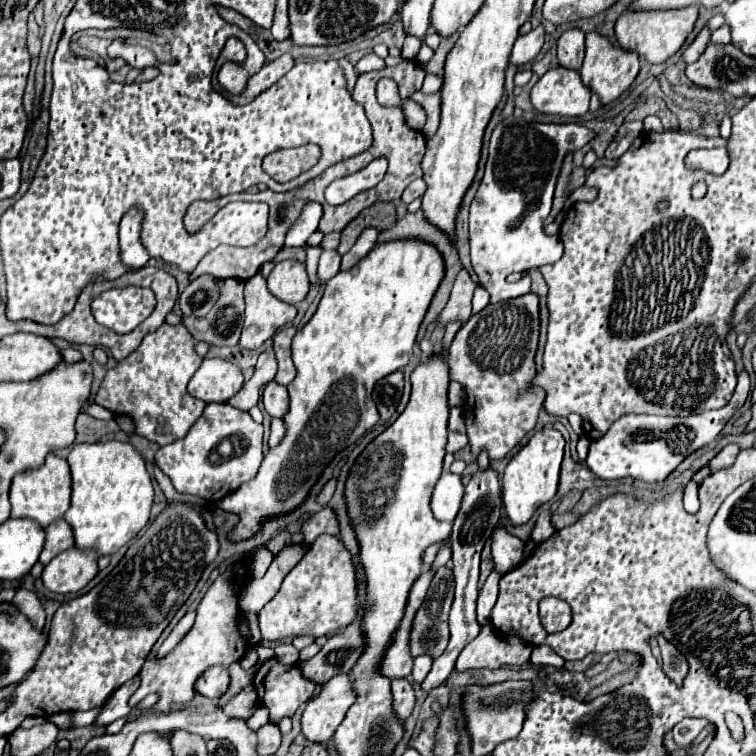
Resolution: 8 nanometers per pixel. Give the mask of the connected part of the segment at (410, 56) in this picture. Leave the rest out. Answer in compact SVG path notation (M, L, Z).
M406 36L404 46L402 46L402 54L400 54L400 56L402 56L404 60L414 60L416 54L418 54L418 50L420 50L420 46L422 46L422 42L420 42L418 38Z

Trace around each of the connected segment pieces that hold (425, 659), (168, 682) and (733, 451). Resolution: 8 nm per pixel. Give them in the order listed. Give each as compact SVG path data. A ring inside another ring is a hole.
M418 656L414 660L414 672L412 672L412 678L416 684L422 684L422 680L426 678L426 674L430 672L430 666L432 666L432 658L430 656Z
M230 568L218 576L214 580L214 584L208 588L208 592L204 594L200 606L198 606L198 614L196 614L196 624L192 626L192 630L184 636L184 640L162 660L146 660L144 668L140 670L140 688L132 694L130 700L130 716L128 720L134 720L140 710L136 710L136 704L150 692L158 692L160 700L154 706L156 710L168 712L172 708L182 708L186 704L192 702L192 698L196 696L194 684L198 680L198 676L212 666L230 666L232 662L238 662L244 652L248 650L248 644L244 642L244 638L238 632L238 622L236 622L236 614L238 614L238 596L234 592L234 586L230 582Z
M726 444L726 446L710 460L710 470L716 472L716 470L720 470L720 468L732 466L734 460L736 460L736 456L738 456L738 452L740 452L738 444Z

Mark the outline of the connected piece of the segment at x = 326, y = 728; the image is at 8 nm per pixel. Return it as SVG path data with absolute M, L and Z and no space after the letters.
M338 674L326 682L316 698L306 704L302 714L302 734L310 742L326 744L354 704L354 684L348 674Z

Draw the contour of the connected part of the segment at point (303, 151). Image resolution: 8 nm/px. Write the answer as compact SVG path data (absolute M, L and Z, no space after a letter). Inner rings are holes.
M306 144L300 148L290 148L290 150L268 154L262 166L276 182L288 182L296 178L300 172L312 168L318 162L318 154L320 154L318 146Z

